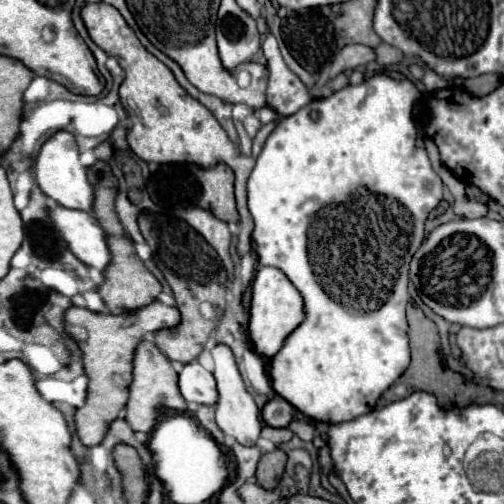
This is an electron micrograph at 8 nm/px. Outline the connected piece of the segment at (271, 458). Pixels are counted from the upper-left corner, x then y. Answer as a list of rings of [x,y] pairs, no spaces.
[[[274,449],[270,453],[264,453],[258,461],[256,479],[264,489],[274,489],[284,473],[286,465],[286,453],[282,449]]]

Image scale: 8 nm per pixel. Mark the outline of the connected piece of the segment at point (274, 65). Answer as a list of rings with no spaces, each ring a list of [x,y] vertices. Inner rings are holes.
[[[268,35],[266,41],[262,43],[262,51],[268,59],[268,71],[270,71],[268,91],[266,91],[268,107],[274,109],[280,117],[294,115],[312,101],[312,95],[308,93],[306,85],[286,67],[278,51],[276,39],[272,35]]]

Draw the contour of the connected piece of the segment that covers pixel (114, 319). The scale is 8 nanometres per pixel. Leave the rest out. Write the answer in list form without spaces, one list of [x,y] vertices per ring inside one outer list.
[[[154,299],[146,307],[122,313],[122,315],[94,313],[84,307],[70,307],[64,313],[66,325],[82,325],[88,331],[88,339],[80,341],[82,363],[88,377],[88,395],[86,395],[86,403],[78,407],[74,415],[76,433],[82,445],[86,447],[98,445],[104,439],[110,423],[118,417],[118,411],[126,405],[126,387],[130,385],[134,347],[142,341],[144,333],[158,331],[162,327],[174,327],[178,325],[178,319],[180,319],[178,309],[164,305],[158,299]]]

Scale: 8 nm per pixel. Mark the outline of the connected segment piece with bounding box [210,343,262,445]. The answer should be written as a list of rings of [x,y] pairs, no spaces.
[[[216,343],[216,345],[210,345],[210,355],[214,359],[214,377],[216,377],[216,389],[218,389],[218,401],[214,405],[218,427],[226,435],[232,435],[242,445],[256,445],[260,437],[260,429],[262,429],[260,419],[258,419],[258,407],[254,403],[254,397],[246,391],[246,385],[234,361],[234,353],[230,351],[228,345]]]

